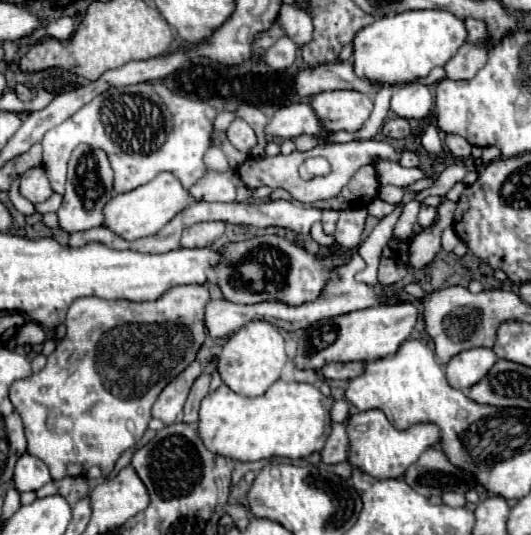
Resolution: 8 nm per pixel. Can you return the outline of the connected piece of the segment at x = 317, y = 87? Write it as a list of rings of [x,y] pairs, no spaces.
[[[343,61],[307,67],[295,75],[295,91],[299,97],[311,97],[335,89],[355,89],[361,93],[369,93],[377,87],[367,79],[359,79],[353,71],[353,65]]]

